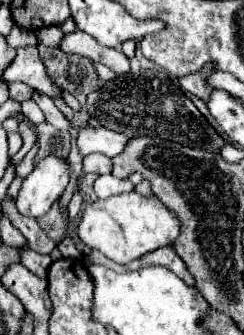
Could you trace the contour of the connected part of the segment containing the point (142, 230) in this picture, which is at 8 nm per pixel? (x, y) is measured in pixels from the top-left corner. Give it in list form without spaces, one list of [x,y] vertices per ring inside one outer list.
[[[132,190],[88,204],[78,226],[78,236],[86,246],[100,250],[106,258],[118,264],[128,264],[152,250],[172,246],[180,234],[180,226],[180,218],[154,194],[144,196]]]

